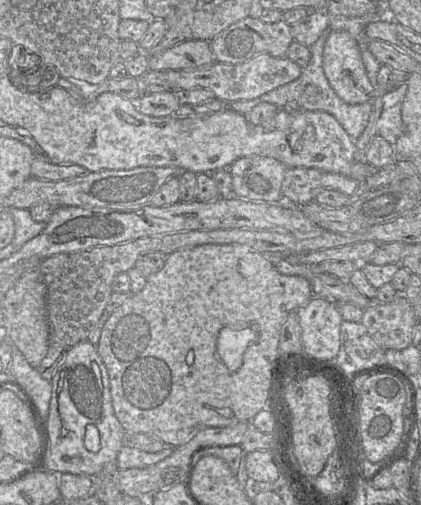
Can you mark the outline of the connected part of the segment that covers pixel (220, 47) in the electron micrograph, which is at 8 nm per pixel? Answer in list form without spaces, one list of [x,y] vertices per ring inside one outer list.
[[[248,16],[221,31],[209,41],[214,59],[226,64],[239,64],[258,54],[268,54],[274,57],[286,57],[290,44],[294,41],[291,27],[284,21],[264,23]]]

